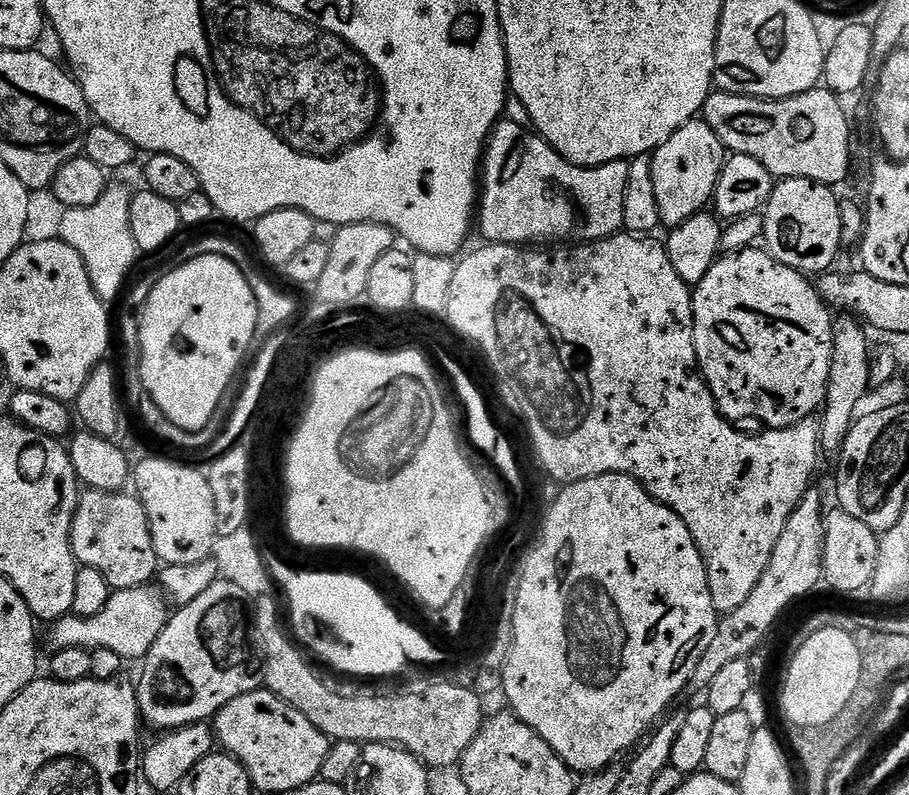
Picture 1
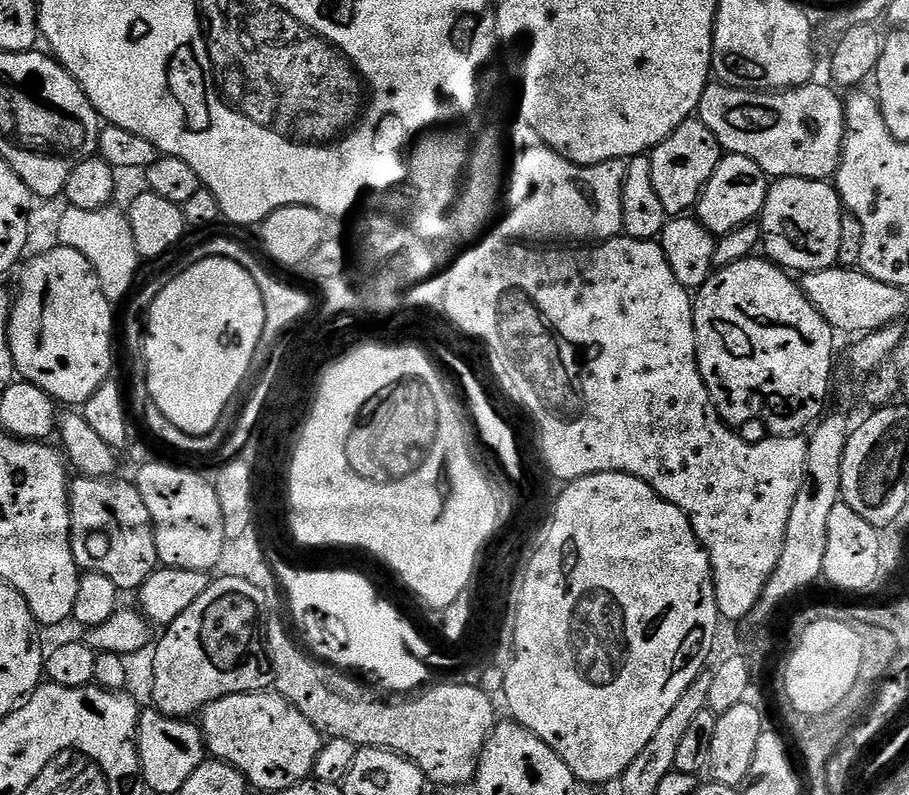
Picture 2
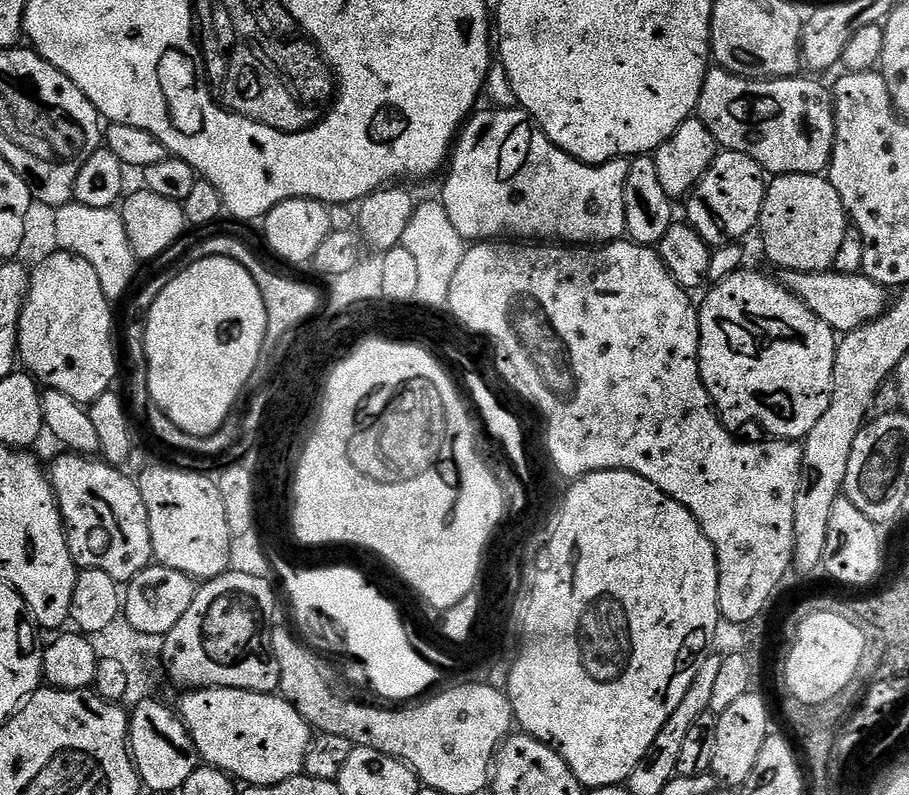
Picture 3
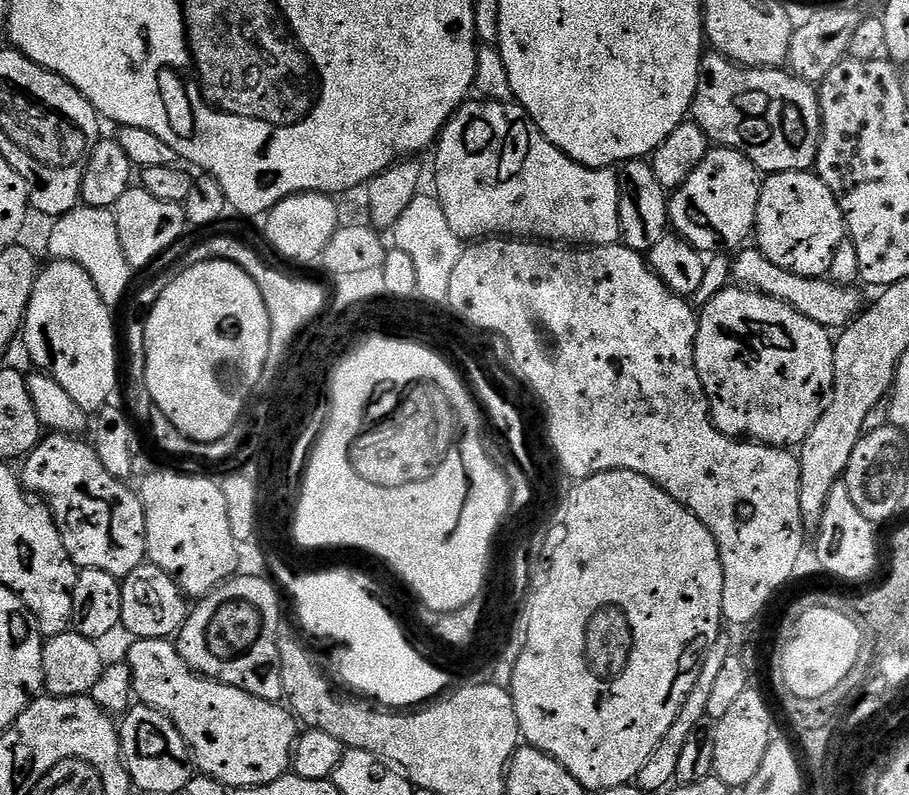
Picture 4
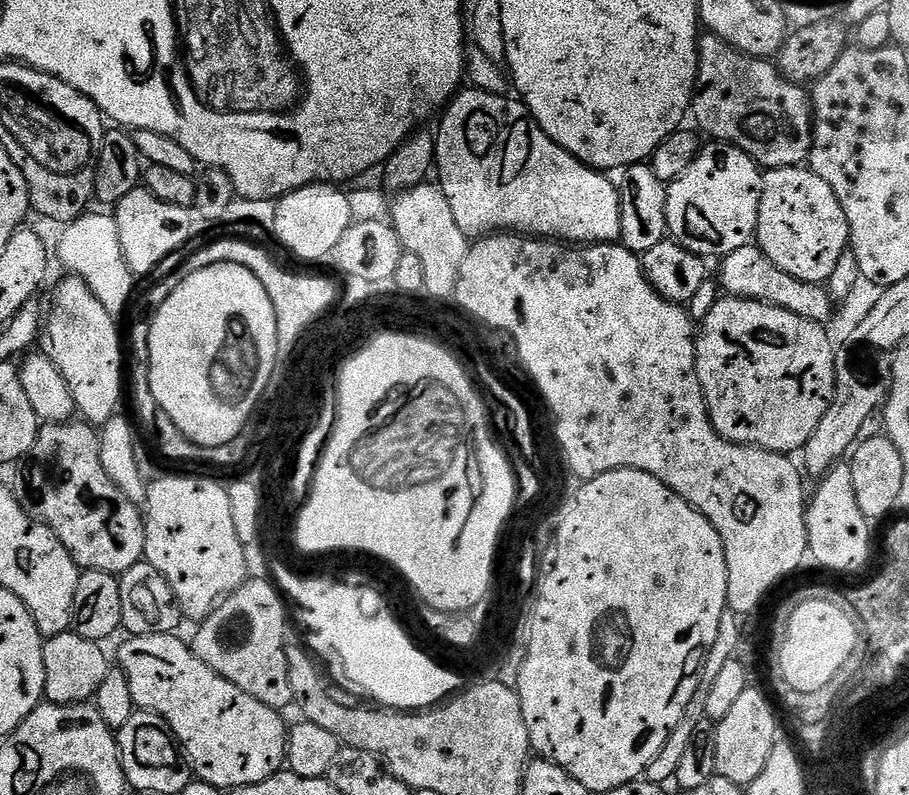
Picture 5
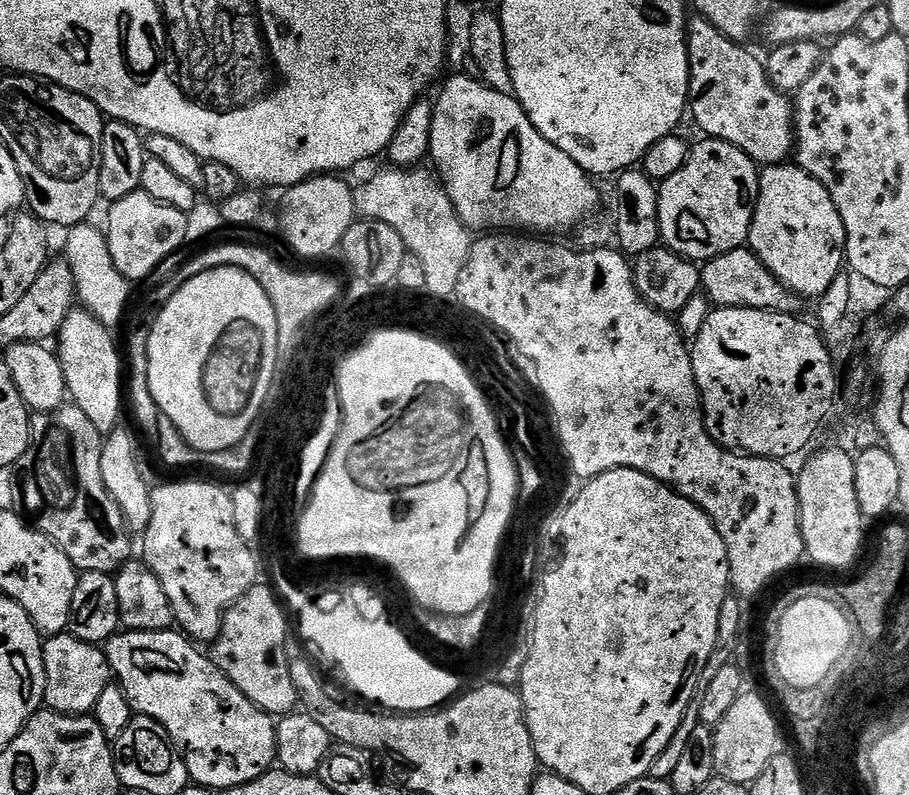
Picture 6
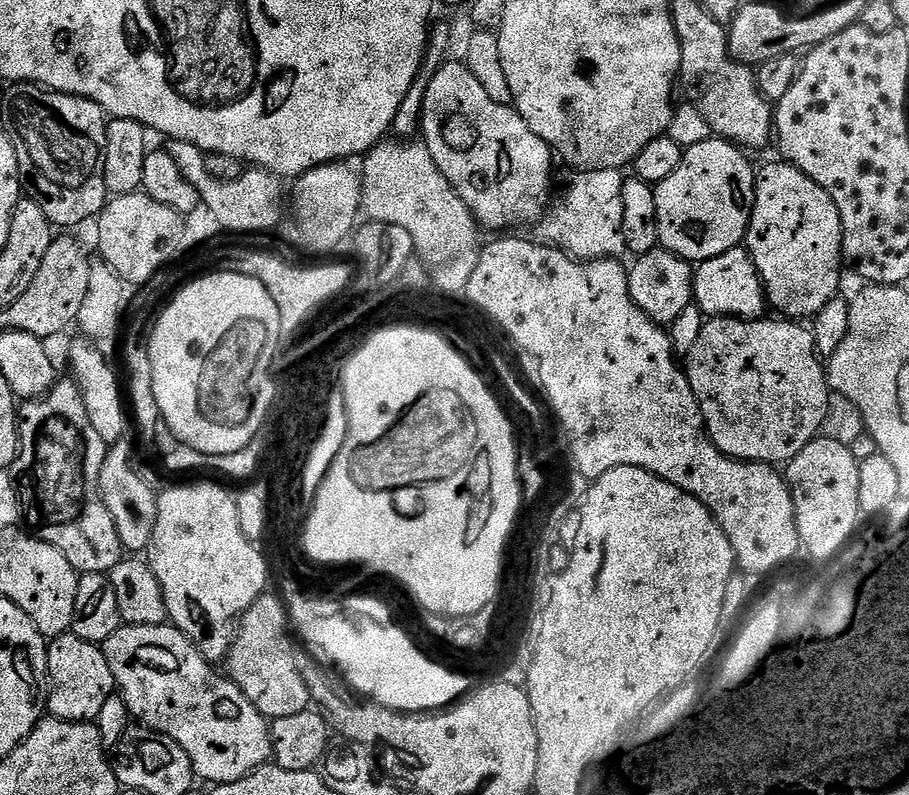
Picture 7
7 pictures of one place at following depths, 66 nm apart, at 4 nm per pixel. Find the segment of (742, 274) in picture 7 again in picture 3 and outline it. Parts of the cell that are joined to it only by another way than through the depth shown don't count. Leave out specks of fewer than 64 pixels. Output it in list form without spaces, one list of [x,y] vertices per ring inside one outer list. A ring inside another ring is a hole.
[[[787,270],[779,273],[778,279],[785,290],[798,296],[801,302],[822,318],[826,326],[830,326],[837,334],[853,332],[858,326],[866,326],[874,318],[883,314],[889,303],[889,289],[883,284],[875,282],[863,274],[851,276],[835,270],[826,272],[790,272]]]

